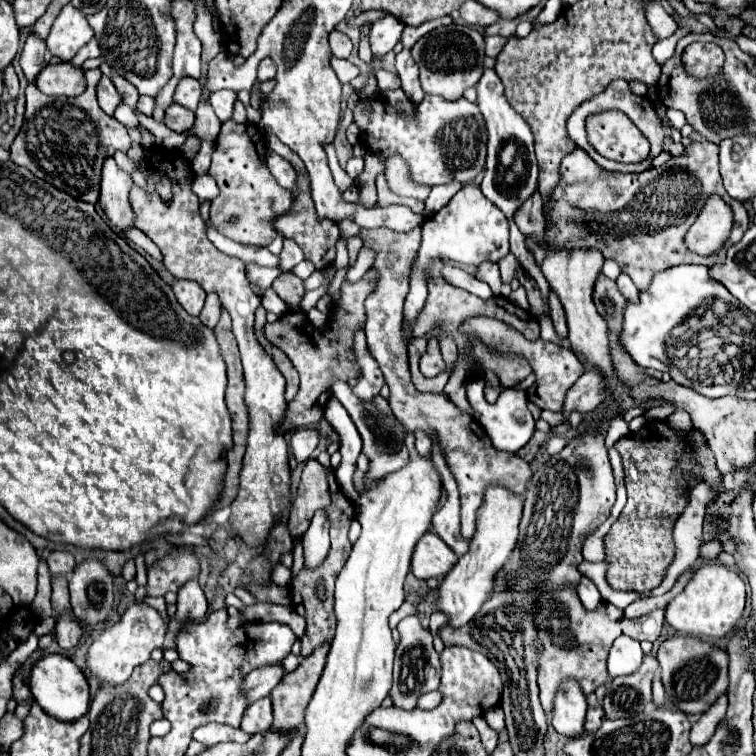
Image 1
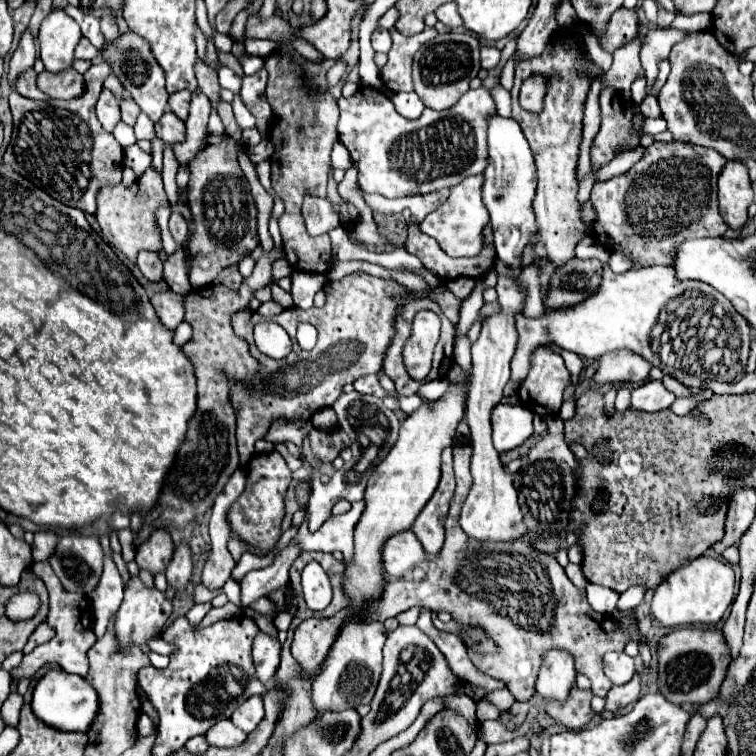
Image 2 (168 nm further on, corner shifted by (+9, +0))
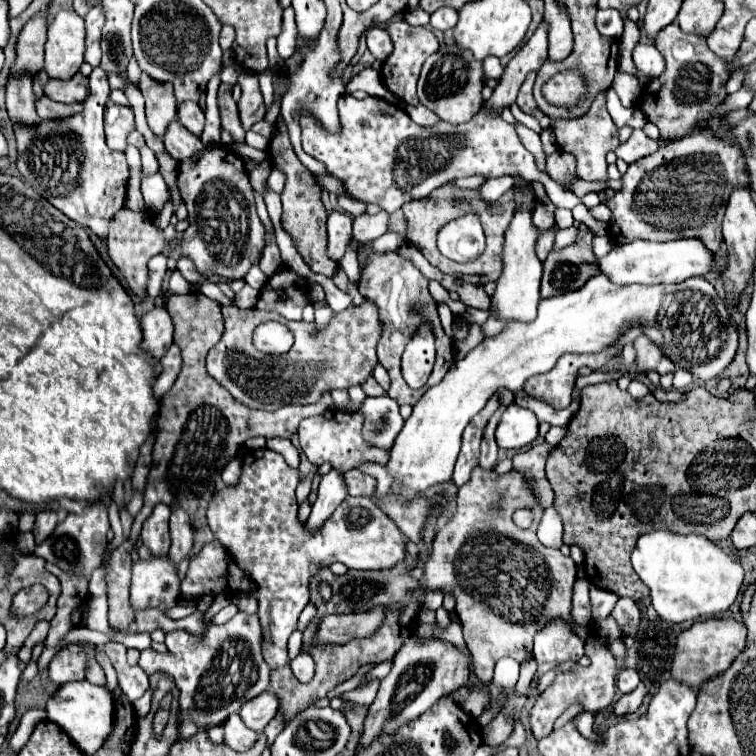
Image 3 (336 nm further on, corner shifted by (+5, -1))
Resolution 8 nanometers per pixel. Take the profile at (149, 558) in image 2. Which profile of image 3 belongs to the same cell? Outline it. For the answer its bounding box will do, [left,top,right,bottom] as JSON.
[141,503,169,553]

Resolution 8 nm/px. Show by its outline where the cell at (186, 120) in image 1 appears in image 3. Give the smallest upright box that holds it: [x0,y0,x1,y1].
[163,121,203,161]

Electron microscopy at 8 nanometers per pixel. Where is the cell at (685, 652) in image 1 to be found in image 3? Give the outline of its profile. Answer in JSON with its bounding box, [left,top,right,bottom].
[671,617,747,689]

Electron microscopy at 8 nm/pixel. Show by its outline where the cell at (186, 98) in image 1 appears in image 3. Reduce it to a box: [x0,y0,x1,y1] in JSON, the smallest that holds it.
[177,101,205,137]

